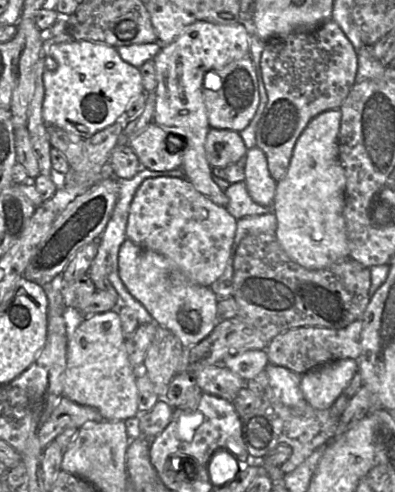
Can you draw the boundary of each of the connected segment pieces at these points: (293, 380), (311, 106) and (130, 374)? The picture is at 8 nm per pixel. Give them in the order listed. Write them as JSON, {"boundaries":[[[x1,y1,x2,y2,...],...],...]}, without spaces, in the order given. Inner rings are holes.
{"boundaries":[[[271,363,266,365,265,373,275,396,284,405,298,407,306,403,300,389,301,375]],[[332,19,311,32,291,33,266,42,260,67,268,100,256,126,255,141,256,147,265,154,269,173,276,182,286,174,297,139,309,122,322,112,340,108,355,84,357,64,353,45]],[[117,310,84,317,73,326,69,336,63,395,77,404,96,408,103,420,125,421,139,416,136,385,138,371,128,359]]]}

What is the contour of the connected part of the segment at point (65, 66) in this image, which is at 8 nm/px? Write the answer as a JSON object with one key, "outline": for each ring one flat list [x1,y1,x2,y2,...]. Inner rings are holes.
{"outline":[[77,40,48,43,45,60,43,120,46,125,59,127,83,139,112,125,126,111,129,102,144,92,139,69,122,60,112,46]]}

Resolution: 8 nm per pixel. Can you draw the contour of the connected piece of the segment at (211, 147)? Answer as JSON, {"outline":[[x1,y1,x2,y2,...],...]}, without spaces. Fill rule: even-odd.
{"outline":[[212,127,207,133,204,148,211,168,225,168,237,163,248,150,239,132]]}

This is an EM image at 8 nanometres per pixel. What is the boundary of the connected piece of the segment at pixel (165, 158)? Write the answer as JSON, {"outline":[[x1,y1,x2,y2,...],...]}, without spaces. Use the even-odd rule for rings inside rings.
{"outline":[[153,121,128,144,141,166,152,171,181,169,185,137,178,132,165,131]]}

